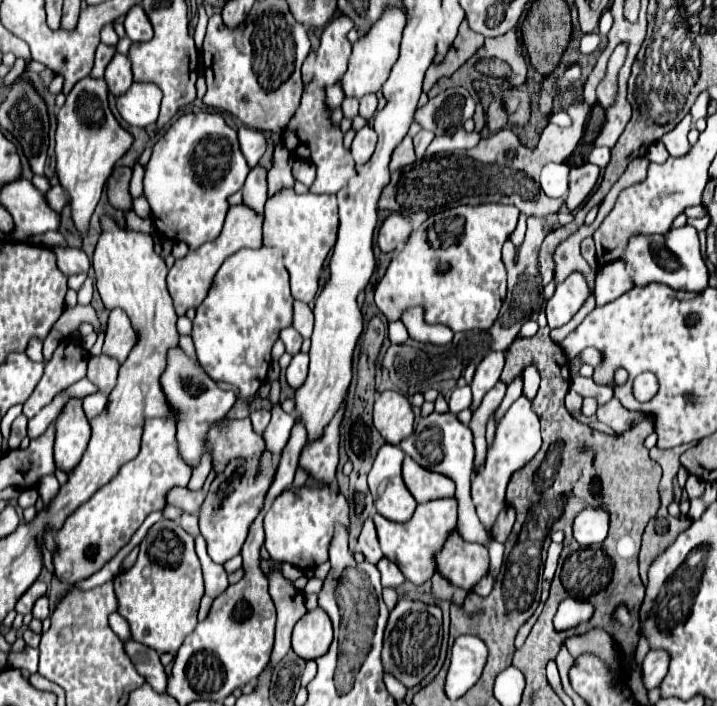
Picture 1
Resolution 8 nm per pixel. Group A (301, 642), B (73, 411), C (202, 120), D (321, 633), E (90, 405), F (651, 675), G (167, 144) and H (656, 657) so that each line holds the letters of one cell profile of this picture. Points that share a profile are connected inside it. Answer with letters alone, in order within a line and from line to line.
A D
B
C G
E
F H

